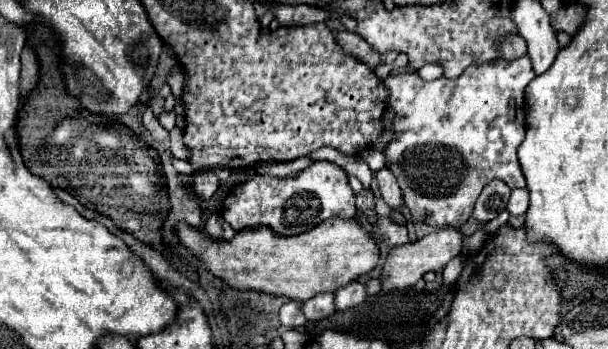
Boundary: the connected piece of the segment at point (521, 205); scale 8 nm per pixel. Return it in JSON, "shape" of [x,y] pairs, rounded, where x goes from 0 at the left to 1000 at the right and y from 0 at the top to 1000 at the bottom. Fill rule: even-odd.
{"shape":[[[845,542],[842,559],[839,559],[839,576],[836,576],[836,593],[832,605],[842,616],[842,622],[855,622],[862,605],[868,599],[868,542]]]}

